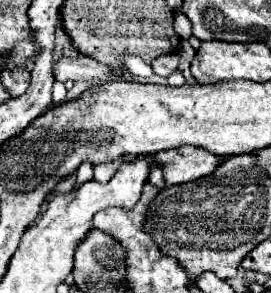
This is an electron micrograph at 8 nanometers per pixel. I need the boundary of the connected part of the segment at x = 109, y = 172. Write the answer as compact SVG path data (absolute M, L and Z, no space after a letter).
M116 159L116 161L108 161L108 163L102 163L102 165L96 165L96 167L94 167L94 179L96 179L98 183L110 181L110 177L118 171L118 167L120 167L122 161L124 161L124 159Z

